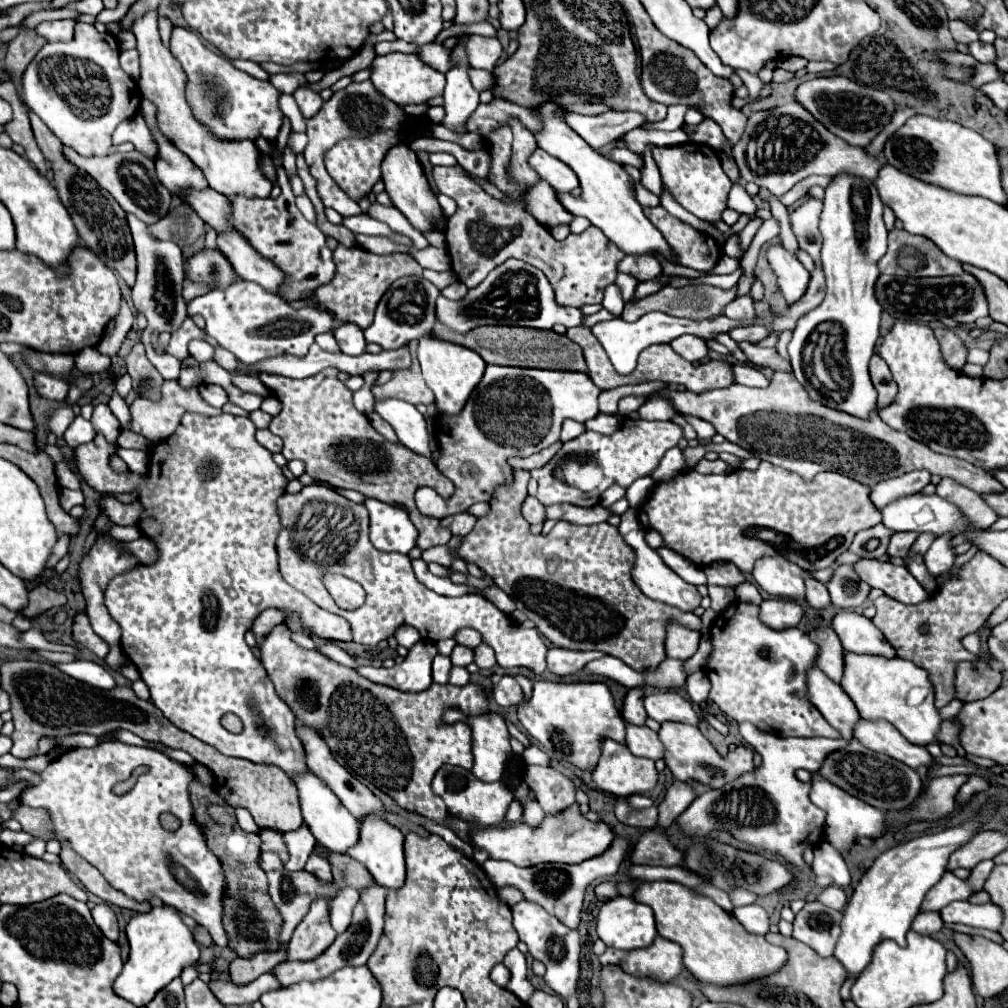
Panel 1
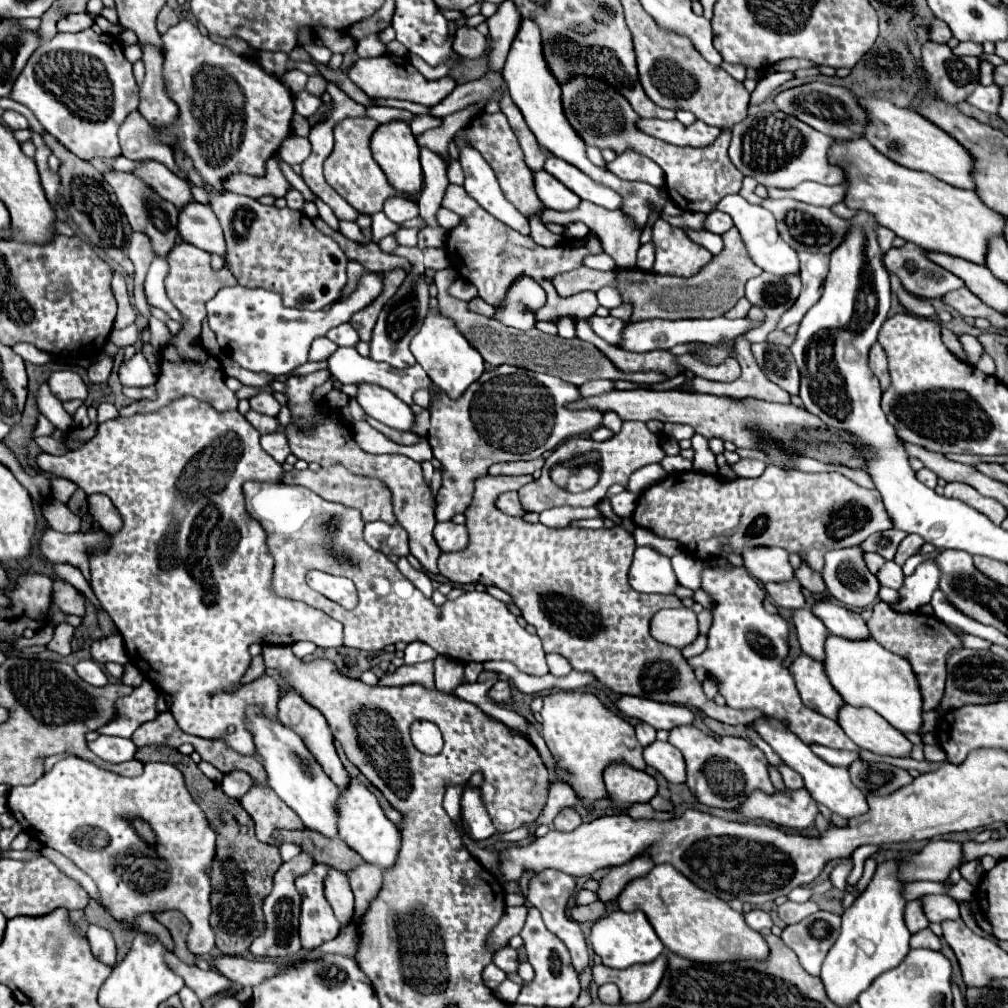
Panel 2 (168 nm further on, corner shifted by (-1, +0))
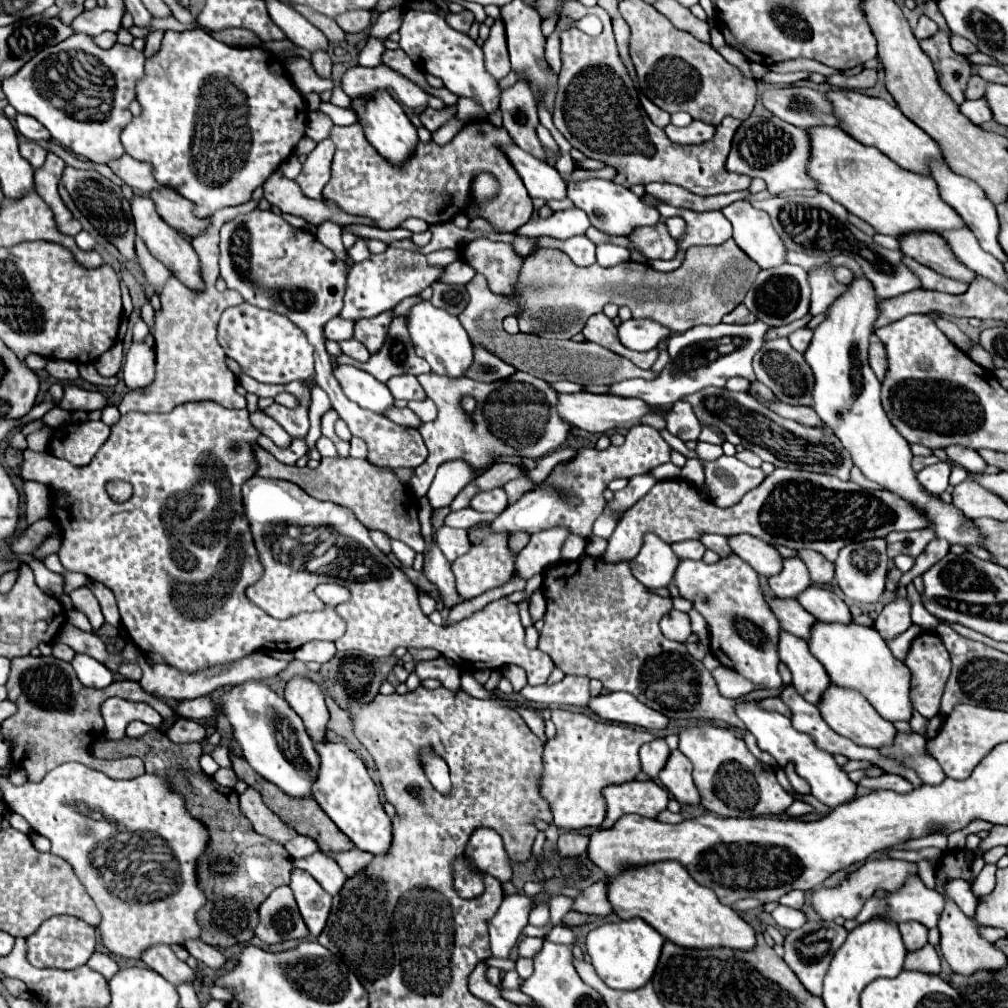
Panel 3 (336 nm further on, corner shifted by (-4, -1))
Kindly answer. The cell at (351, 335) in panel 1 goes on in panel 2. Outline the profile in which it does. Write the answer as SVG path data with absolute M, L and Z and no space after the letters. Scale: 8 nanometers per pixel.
M339 324L337 328L331 328L327 332L327 338L333 340L337 346L355 346L359 342L359 336L351 324Z

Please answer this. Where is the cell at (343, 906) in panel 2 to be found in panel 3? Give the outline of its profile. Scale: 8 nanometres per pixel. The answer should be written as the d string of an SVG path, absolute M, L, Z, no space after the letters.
M316 851L316 853L310 855L310 857L296 859L296 861L294 861L294 867L308 871L308 873L324 887L324 891L328 891L330 895L338 895L340 889L344 887L346 879L348 879L348 877L342 873L340 865L338 865L332 857L320 853L320 851Z

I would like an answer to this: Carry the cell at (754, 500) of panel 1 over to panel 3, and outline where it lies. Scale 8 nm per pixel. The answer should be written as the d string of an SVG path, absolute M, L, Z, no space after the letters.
M774 469L756 489L746 493L740 503L726 509L718 507L708 497L702 497L702 493L688 481L658 481L652 487L652 491L648 491L640 501L636 501L636 505L632 505L622 515L612 537L608 539L608 549L604 553L604 559L606 561L634 559L644 543L646 533L654 533L666 543L700 539L706 533L718 533L724 537L748 533L762 539L768 545L786 545L794 551L814 549L834 563L838 557L838 551L850 543L858 543L872 537L886 537L892 531L914 531L914 529L924 529L924 519L918 517L912 505L908 505L906 501L900 501L900 497L896 497L894 493L868 491L852 481L842 481L826 473L812 473L812 471L802 471L802 469Z

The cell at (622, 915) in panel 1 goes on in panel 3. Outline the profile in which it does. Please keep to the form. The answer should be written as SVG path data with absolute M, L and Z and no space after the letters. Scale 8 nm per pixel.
M628 919L618 923L604 923L592 929L586 937L588 955L600 979L612 989L638 989L652 979L652 973L658 965L664 937L656 933L644 919Z

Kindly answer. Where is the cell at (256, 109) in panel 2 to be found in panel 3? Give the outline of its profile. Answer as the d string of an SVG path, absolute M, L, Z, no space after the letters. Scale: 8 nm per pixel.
M168 29L164 33L164 39L162 39L162 45L160 45L160 51L150 57L146 61L146 67L144 67L144 79L140 81L138 85L138 101L142 105L142 115L140 117L134 117L128 127L122 131L122 143L126 147L126 153L132 155L134 159L138 161L146 161L154 167L154 177L156 181L160 181L162 185L166 187L172 187L176 189L180 195L184 195L186 199L194 201L196 203L196 213L198 217L202 215L214 215L218 209L222 207L232 207L232 205L242 205L246 201L250 201L250 195L256 187L260 187L274 169L280 167L282 161L286 161L292 153L294 153L294 147L296 143L304 137L304 129L306 129L306 105L304 105L304 99L302 95L294 89L294 85L288 81L286 77L286 71L280 63L278 57L274 57L272 53L268 53L266 49L262 47L230 47L222 41L216 41L212 35L204 33L202 29L186 29L186 31L172 31Z

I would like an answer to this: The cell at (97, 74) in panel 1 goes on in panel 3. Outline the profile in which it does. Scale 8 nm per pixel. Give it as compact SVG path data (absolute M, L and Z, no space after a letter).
M74 33L72 37L64 39L60 45L42 49L36 57L32 57L14 77L4 79L4 93L8 103L24 115L38 119L52 135L52 139L74 151L76 155L86 157L94 163L110 163L122 157L124 145L120 141L120 133L132 121L132 113L128 105L136 99L136 85L144 77L144 55L134 47L114 43L110 49L102 49L94 43L90 35Z

